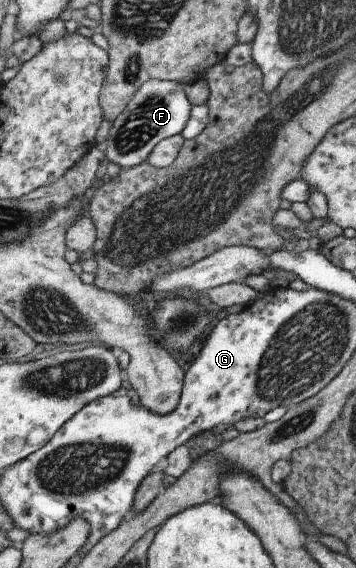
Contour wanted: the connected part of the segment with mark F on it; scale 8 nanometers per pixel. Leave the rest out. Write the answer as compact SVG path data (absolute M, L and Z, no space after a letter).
M149 79L141 84L111 122L102 147L104 158L120 169L131 170L145 162L160 140L180 134L192 107L185 98L182 86L177 81L167 79Z

